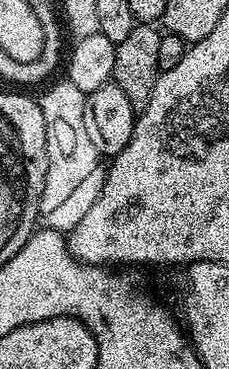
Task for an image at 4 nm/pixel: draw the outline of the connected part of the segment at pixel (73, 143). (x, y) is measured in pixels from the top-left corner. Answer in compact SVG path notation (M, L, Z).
M60 79L57 85L49 84L44 94L38 97L42 119L46 123L46 147L48 166L44 190L40 200L41 214L52 213L92 172L96 169L98 154L90 135L86 135L86 115L84 114L85 94L67 79Z

